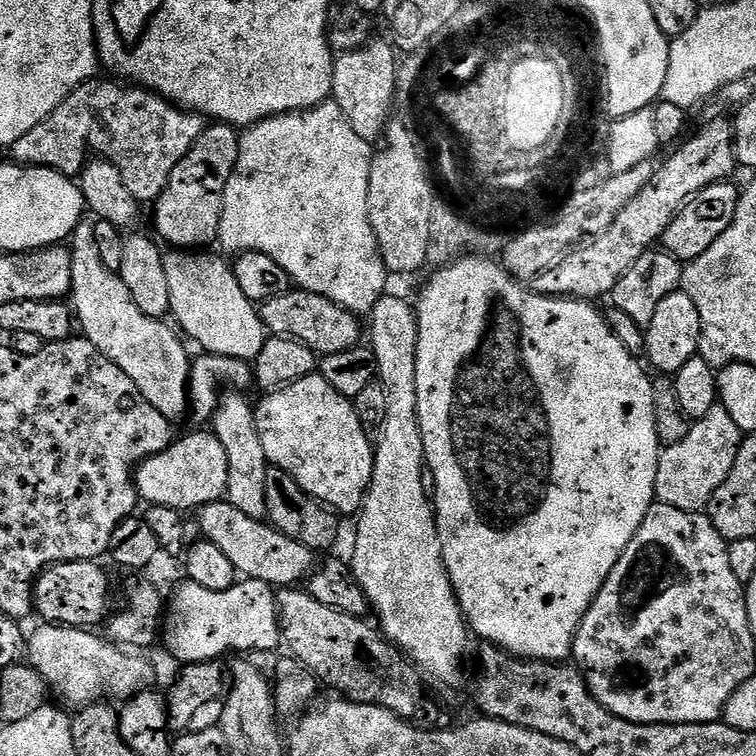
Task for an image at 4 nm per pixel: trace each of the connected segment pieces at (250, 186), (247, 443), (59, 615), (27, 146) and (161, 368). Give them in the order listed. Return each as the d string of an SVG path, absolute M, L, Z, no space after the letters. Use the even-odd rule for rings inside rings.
M335 102L259 120L240 137L238 162L224 191L218 244L229 248L232 254L266 254L286 270L297 289L322 294L330 302L357 314L371 313L385 295L384 283L390 279L390 273L382 262L366 210L374 155L373 149L368 148L371 148L369 141L354 134L354 126L350 126L346 114Z
M240 390L225 391L220 398L220 407L216 409L216 414L210 421L210 428L226 449L228 502L237 506L242 514L261 520L267 515L266 474L270 465L263 449L262 438L258 435L256 409L253 401L248 401L244 395Z
M96 560L66 561L52 564L44 569L35 579L32 602L35 615L41 616L41 621L50 624L62 624L66 628L95 629L95 624L103 625L109 615L108 608L108 576L99 568Z
M93 78L75 88L34 130L22 134L10 149L11 159L21 166L47 168L69 178L79 177L90 153L110 161L122 174L130 194L141 202L155 202L166 190L174 166L198 142L206 127L205 117L179 108L149 88L129 86L115 79Z
M81 222L70 237L70 304L74 309L79 331L81 328L84 331L81 332L83 339L98 346L98 350L102 350L102 354L106 354L110 362L120 367L122 374L130 377L130 382L138 386L142 398L146 398L146 402L150 402L150 406L154 406L158 414L162 414L167 420L179 421L179 416L189 411L190 355L184 349L185 341L175 331L172 333L164 320L155 320L138 310L119 272L112 272L110 266L102 262L102 257L98 254L98 242L94 238L95 229L95 223Z

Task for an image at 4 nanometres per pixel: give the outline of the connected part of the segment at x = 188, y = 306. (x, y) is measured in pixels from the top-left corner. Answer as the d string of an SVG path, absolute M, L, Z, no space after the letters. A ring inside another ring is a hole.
M172 250L165 255L171 319L176 319L180 323L179 331L189 341L201 344L205 353L255 361L266 339L257 305L242 294L242 286L238 286L238 278L232 273L232 264L210 253L208 250Z

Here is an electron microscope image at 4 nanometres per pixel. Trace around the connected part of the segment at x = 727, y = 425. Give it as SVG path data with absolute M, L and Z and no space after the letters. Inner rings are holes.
M716 403L702 419L689 427L686 438L677 444L669 444L661 451L656 479L656 500L669 504L678 510L687 512L704 512L710 498L730 474L738 450L742 433L734 426L734 418L724 409L723 404Z

